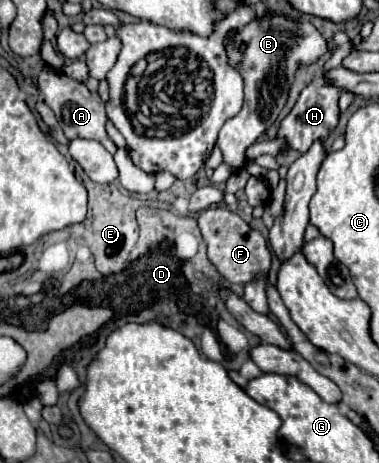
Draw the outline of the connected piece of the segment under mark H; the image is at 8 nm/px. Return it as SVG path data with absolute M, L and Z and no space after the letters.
M316 75L314 81L300 93L294 109L284 117L278 137L288 139L290 149L306 153L314 141L320 141L320 139L324 141L336 129L338 119L340 119L338 97L340 97L340 89L334 85L328 85L324 75Z

